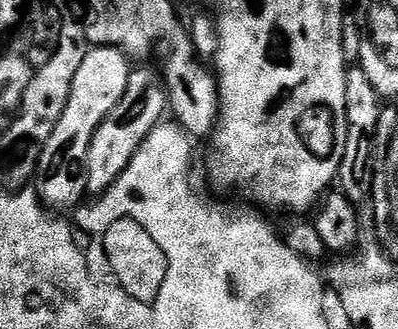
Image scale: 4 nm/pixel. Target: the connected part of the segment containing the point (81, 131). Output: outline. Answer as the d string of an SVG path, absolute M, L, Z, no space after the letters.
M92 46L86 60L82 60L78 73L74 75L70 100L66 100L62 120L54 124L54 132L44 145L40 164L34 175L36 182L44 182L38 186L38 193L45 207L56 212L68 212L64 210L71 211L85 201L88 194L86 160L90 156L90 140L94 140L98 124L102 124L102 120L110 116L110 108L114 108L118 100L122 100L129 73L130 59L117 46Z

